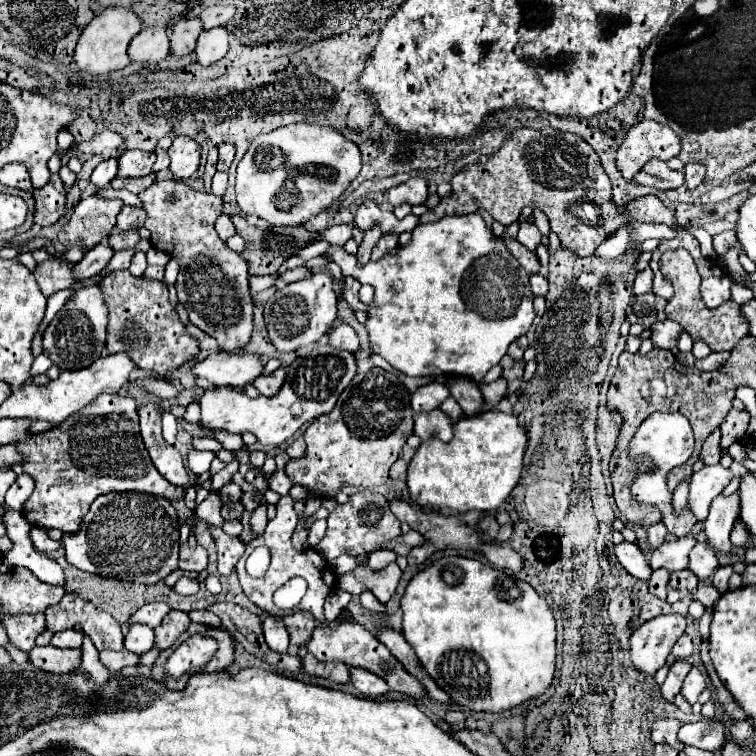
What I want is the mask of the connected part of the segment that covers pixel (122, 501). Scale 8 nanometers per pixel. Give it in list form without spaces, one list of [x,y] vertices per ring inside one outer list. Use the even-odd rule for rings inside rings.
[[[115,492],[99,496],[91,504],[77,534],[63,534],[61,542],[67,562],[83,572],[115,576],[115,580],[155,584],[177,570],[177,532],[177,512],[169,500],[143,492]]]

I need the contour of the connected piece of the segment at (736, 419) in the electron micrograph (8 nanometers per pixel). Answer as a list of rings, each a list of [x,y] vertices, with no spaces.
[[[731,408],[731,412],[725,416],[723,424],[721,424],[721,446],[723,448],[729,448],[733,442],[741,440],[747,432],[747,426],[749,426],[749,418],[751,414],[747,410],[737,410],[737,408]]]

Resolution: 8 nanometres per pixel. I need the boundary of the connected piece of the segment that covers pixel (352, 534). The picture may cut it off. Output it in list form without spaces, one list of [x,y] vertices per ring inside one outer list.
[[[363,490],[353,494],[347,504],[337,504],[337,508],[327,518],[327,532],[323,540],[315,546],[315,550],[319,550],[319,556],[323,556],[323,560],[327,562],[335,560],[341,554],[359,556],[359,554],[375,552],[383,544],[387,544],[391,538],[401,534],[399,526],[401,526],[399,520],[389,512],[387,498],[377,492]]]

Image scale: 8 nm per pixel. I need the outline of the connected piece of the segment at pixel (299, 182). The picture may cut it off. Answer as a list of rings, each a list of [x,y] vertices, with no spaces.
[[[289,124],[275,132],[257,136],[243,160],[237,166],[237,202],[245,216],[259,216],[275,226],[301,226],[323,210],[329,210],[335,200],[349,188],[361,172],[361,152],[357,144],[335,132],[331,126],[317,124]]]

